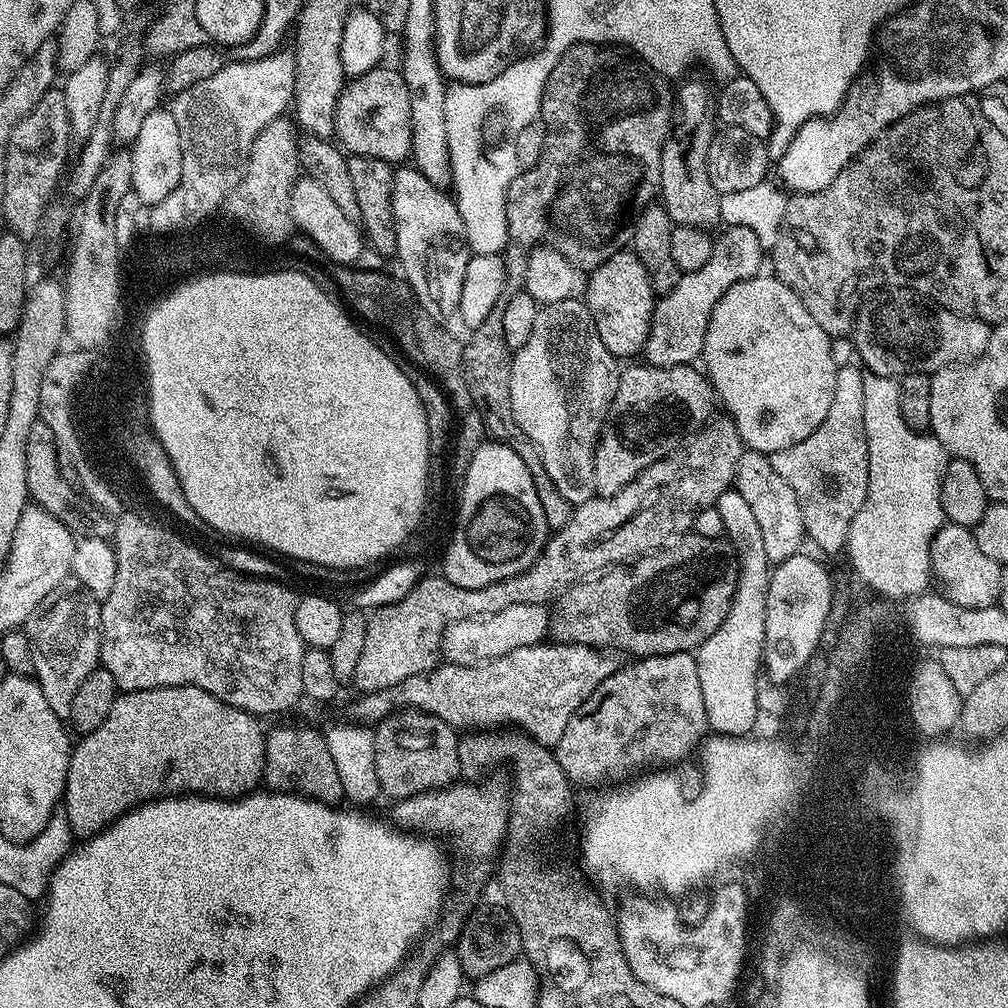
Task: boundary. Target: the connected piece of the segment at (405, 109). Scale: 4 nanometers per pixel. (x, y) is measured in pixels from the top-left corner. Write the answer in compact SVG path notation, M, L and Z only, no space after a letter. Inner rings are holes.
M377 66L364 76L349 79L334 110L334 136L339 147L353 156L378 158L396 166L412 154L412 123L410 122L410 90L406 90L403 71Z

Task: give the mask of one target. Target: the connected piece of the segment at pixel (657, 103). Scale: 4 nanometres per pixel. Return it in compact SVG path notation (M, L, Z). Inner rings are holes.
M607 43L603 44L575 44L573 48L568 49L566 55L560 57L558 66L554 66L554 70L550 74L550 78L546 82L544 87L544 97L542 98L542 106L540 107L540 114L542 117L542 123L546 130L546 146L544 147L544 153L542 158L535 164L533 168L521 171L513 180L510 182L508 187L508 193L506 194L506 222L508 223L508 238L509 245L506 249L506 256L509 261L516 260L522 254L527 253L529 250L537 246L547 246L558 250L562 253L572 265L581 270L591 270L602 266L602 262L606 262L606 258L610 258L614 254L625 251L631 245L632 242L632 231L636 228L636 220L640 217L641 212L648 207L649 204L653 203L657 199L660 190L660 163L662 162L662 152L664 150L664 144L668 141L668 136L672 132L672 110L674 107L674 92L670 87L668 89L669 81L665 77L661 76L660 73L656 72L651 68L650 65L644 63L639 56L625 50L620 46L609 46Z

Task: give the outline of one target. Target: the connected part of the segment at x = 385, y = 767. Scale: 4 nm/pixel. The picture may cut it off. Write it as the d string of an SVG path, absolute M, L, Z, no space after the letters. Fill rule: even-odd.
M417 708L393 711L375 725L376 753L374 764L378 770L381 793L393 801L430 792L433 788L447 788L461 775L458 762L458 732L442 718L420 712Z

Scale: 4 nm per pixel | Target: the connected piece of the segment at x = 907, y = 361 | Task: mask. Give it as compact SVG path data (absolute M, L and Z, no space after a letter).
M907 288L880 290L871 300L868 312L855 313L850 333L860 355L859 363L871 375L899 378L909 372L931 374L939 368L971 364L986 350L990 328L983 320L959 316Z

